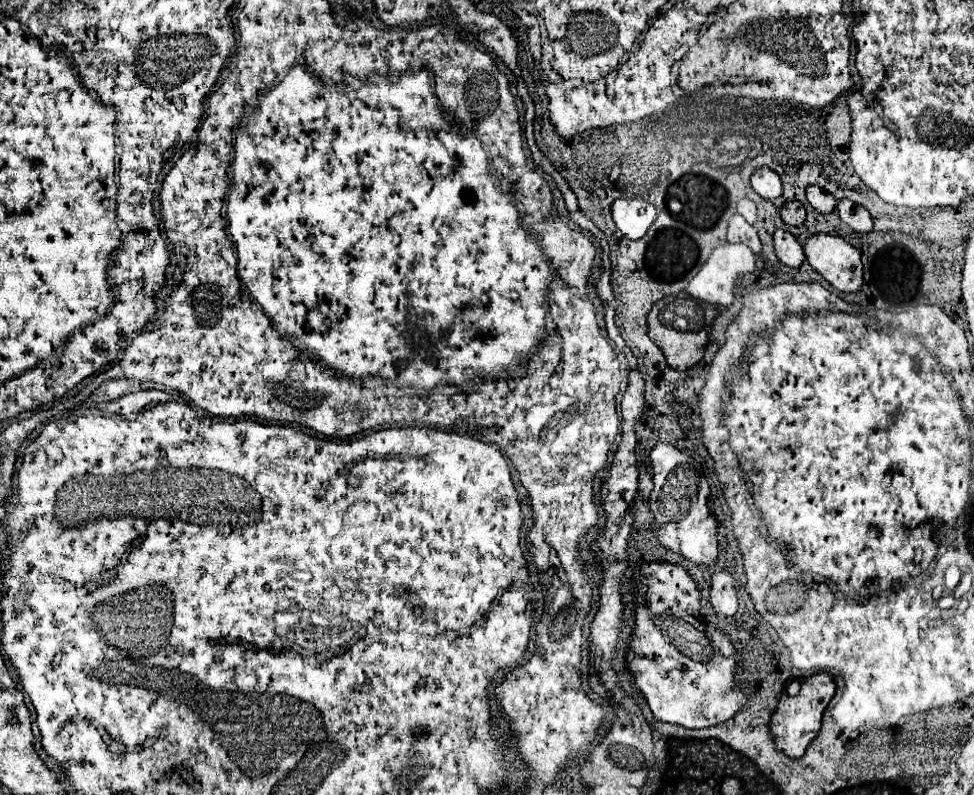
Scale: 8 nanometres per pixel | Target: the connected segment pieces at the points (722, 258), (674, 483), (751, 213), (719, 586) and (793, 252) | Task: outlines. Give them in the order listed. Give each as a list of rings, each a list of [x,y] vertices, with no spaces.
[[[726,243],[726,245],[720,245],[712,251],[710,259],[704,263],[704,267],[698,271],[698,275],[690,281],[686,291],[700,301],[708,301],[708,303],[714,303],[720,307],[728,307],[736,299],[736,293],[734,293],[736,283],[742,277],[752,275],[754,271],[756,271],[756,255],[752,253],[752,249],[746,247],[744,243],[736,243],[736,245]]]
[[[658,443],[652,453],[652,481],[650,509],[656,517],[654,535],[662,545],[682,553],[692,563],[714,563],[718,555],[716,541],[716,517],[710,511],[710,487],[702,475],[702,465],[676,449],[670,443]]]
[[[742,199],[742,201],[738,203],[738,213],[740,213],[750,225],[756,223],[756,205],[754,205],[750,199]]]
[[[728,569],[716,571],[712,575],[712,605],[714,605],[714,611],[724,617],[734,615],[738,609],[734,577]]]
[[[776,229],[774,233],[774,249],[778,259],[788,267],[800,267],[804,261],[804,249],[796,241],[796,237],[784,229]]]

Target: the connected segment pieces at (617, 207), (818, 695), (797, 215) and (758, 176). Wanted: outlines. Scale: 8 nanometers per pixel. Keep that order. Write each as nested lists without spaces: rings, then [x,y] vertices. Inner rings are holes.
[[[622,197],[622,199],[616,199],[612,205],[614,223],[630,239],[644,237],[652,225],[652,221],[656,219],[656,215],[658,215],[658,207],[640,197],[636,197],[636,199]]]
[[[814,673],[814,675],[800,679],[800,693],[794,697],[784,693],[778,703],[776,713],[772,717],[772,733],[774,733],[776,749],[780,749],[786,755],[796,757],[796,759],[802,757],[804,751],[808,749],[808,745],[818,737],[824,709],[828,707],[834,693],[836,693],[836,683],[834,683],[832,675],[828,675],[828,673]]]
[[[796,201],[786,203],[786,205],[780,209],[780,215],[782,215],[782,221],[784,221],[786,225],[794,225],[794,227],[804,225],[804,219],[806,219],[804,207],[802,207],[800,203],[796,203]]]
[[[766,167],[754,171],[754,175],[752,175],[752,187],[764,199],[778,199],[782,195],[780,177],[776,175],[776,171],[766,169]]]

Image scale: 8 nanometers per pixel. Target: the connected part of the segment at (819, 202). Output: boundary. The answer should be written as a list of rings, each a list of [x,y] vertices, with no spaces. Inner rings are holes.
[[[808,187],[806,197],[808,197],[810,205],[820,213],[832,213],[836,209],[836,199],[832,195],[828,195],[826,191],[822,191],[820,187]]]

